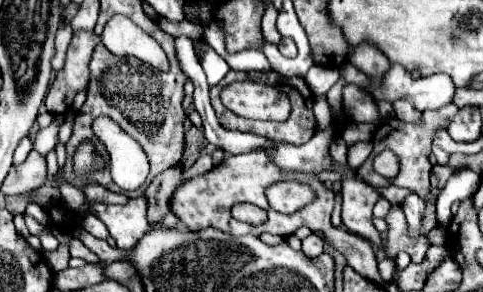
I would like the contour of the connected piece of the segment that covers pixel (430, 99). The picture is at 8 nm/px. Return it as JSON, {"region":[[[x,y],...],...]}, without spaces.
{"region":[[[391,65],[391,69],[383,77],[383,85],[375,89],[373,97],[377,101],[385,99],[393,103],[395,99],[407,99],[415,109],[427,111],[427,109],[441,109],[449,103],[453,103],[455,97],[455,83],[449,79],[449,75],[433,75],[433,77],[421,77],[411,79],[411,73],[401,65]]]}

